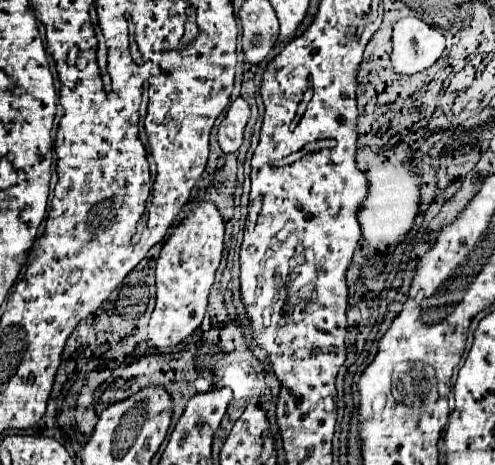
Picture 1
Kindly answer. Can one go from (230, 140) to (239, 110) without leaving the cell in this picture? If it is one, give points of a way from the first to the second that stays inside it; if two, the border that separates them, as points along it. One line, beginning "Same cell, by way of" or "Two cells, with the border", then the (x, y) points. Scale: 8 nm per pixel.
Same cell, by way of (234, 146)

